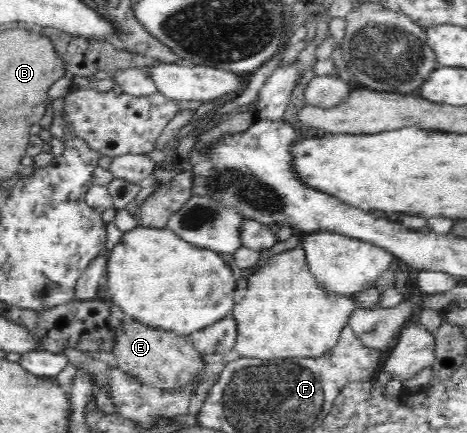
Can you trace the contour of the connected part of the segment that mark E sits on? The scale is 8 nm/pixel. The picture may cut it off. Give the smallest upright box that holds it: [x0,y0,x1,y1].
[112,318,205,389]

